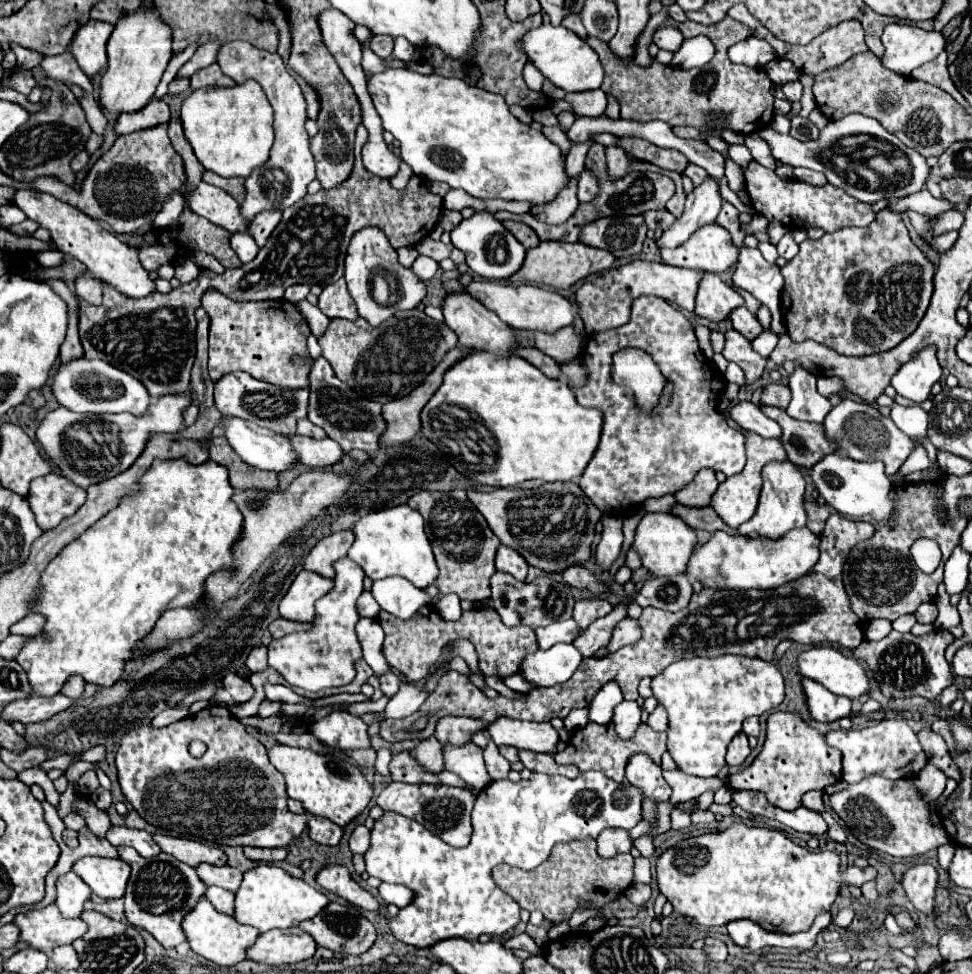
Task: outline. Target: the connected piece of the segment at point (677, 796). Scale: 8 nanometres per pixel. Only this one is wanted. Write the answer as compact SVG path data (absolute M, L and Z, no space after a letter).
M662 770L664 780L670 784L672 788L672 796L670 796L670 804L680 804L692 798L698 798L704 790L712 788L716 784L714 778L698 778L698 776L688 776L684 772L676 770Z

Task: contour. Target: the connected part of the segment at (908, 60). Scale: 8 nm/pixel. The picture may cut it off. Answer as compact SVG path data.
M888 24L882 34L886 48L882 64L902 76L908 76L914 68L932 62L946 48L942 32L926 32L910 24Z

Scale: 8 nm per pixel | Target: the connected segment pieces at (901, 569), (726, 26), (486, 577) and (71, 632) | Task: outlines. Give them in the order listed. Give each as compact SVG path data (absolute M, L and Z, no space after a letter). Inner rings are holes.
M918 482L918 484L900 484L890 496L896 504L896 512L892 516L892 524L878 524L876 534L870 540L870 548L862 548L862 552L852 552L844 564L844 584L852 600L852 610L862 622L872 618L896 620L902 614L914 614L922 602L936 600L936 588L942 582L942 568L952 550L956 548L954 520L940 520L936 514L936 498L938 486L934 482ZM916 538L932 538L940 544L942 562L934 570L934 574L922 574L914 560L910 558L910 546Z
M726 16L724 20L720 20L712 26L702 26L702 24L686 20L684 24L680 24L680 32L686 38L698 36L698 34L708 36L716 46L714 60L710 60L702 68L682 70L682 68L663 65L654 57L650 66L644 68L644 66L638 66L632 58L620 60L620 56L610 52L608 42L596 40L594 36L586 38L590 48L594 52L598 52L600 62L606 70L602 90L610 92L618 98L620 116L640 120L640 122L662 120L672 128L674 126L694 126L700 130L702 138L722 136L724 128L730 128L732 132L738 132L738 134L750 134L756 128L760 130L762 126L766 128L772 120L772 104L774 104L770 78L766 76L766 72L762 68L734 64L726 56L726 50L732 44L750 36L750 28L746 28L740 22ZM710 114L712 114L716 126L706 128L706 120L710 118ZM720 116L724 116L724 120L720 120Z
M420 490L408 504L424 518L424 528L432 540L432 550L440 568L436 586L440 594L458 594L460 600L478 602L490 596L490 578L496 572L494 556L500 540L490 532L484 516L466 498L464 490L428 492Z
M176 458L176 460L154 460L152 466L144 472L144 476L138 480L138 490L132 490L128 492L126 496L120 498L120 504L116 508L112 508L112 512L106 512L104 518L100 518L92 528L88 528L84 534L80 534L72 544L64 546L64 550L48 564L48 568L44 570L42 574L42 598L40 602L32 608L34 612L40 612L46 616L46 626L44 626L44 632L30 638L26 642L26 646L20 650L20 654L16 656L16 662L26 670L28 674L28 680L32 684L32 696L54 696L56 692L60 692L62 684L68 680L68 676L72 674L80 674L86 682L92 682L92 684L102 684L102 686L110 686L114 684L122 670L124 670L124 662L130 660L132 656L132 650L134 650L134 644L144 638L152 626L156 624L156 620L160 618L160 614L168 608L182 608L182 606L188 606L192 608L196 604L196 600L200 600L202 596L202 584L204 580L220 570L222 566L228 566L232 562L232 556L230 556L230 550L232 550L232 544L240 538L240 528L242 528L242 514L238 510L238 506L232 502L232 494L234 494L234 488L230 486L230 480L228 480L228 468L222 466L222 464L216 464L212 460L206 460L204 464L188 464L186 458Z

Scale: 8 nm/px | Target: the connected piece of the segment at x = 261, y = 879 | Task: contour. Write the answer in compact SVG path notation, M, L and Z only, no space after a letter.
M260 864L248 872L244 872L242 884L236 890L236 908L234 918L240 924L248 924L258 928L260 932L268 932L274 928L290 928L298 926L302 920L316 916L328 904L326 894L308 886L306 882L292 878L282 868L272 864Z

